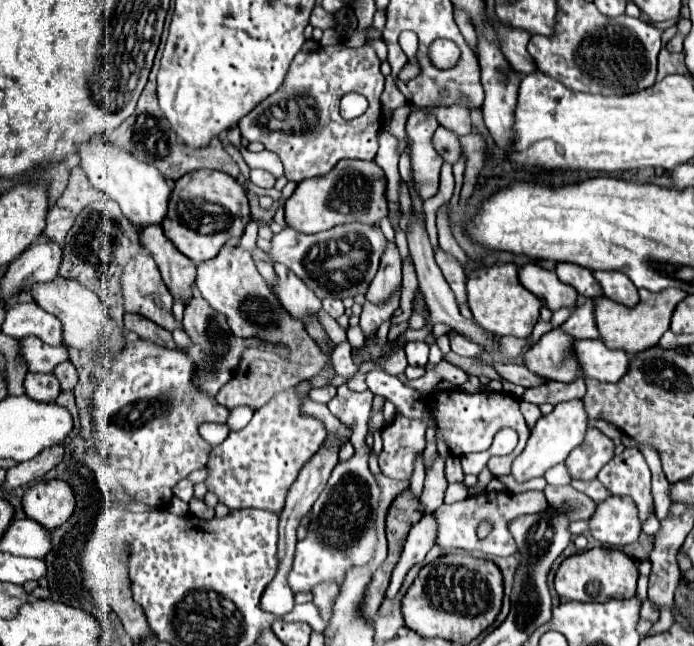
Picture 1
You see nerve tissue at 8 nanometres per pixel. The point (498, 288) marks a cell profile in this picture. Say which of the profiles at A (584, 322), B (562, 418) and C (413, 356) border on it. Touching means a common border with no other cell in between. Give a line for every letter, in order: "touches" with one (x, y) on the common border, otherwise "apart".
A: apart
B: apart
C: apart

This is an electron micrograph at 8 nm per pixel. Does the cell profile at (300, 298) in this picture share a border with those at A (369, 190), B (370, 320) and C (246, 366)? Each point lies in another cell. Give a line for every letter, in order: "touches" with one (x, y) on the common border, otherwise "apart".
A: apart
B: apart
C: touches (283, 306)

